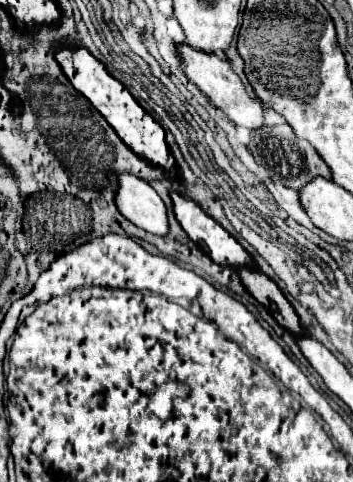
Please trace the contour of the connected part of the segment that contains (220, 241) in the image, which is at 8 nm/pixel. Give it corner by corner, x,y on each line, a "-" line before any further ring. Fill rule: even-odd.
170,191
170,199
178,223
202,253
228,267
254,265
252,257
242,249
242,245
220,223
208,217
196,201
184,197
178,191

